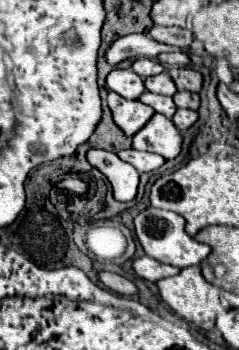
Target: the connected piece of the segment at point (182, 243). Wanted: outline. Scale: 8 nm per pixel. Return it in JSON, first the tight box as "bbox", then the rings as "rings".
{"bbox":[135,207,211,269],"rings":[[[149,207],[149,209],[141,211],[135,217],[135,235],[137,235],[147,257],[153,257],[153,259],[167,263],[167,265],[175,265],[179,269],[199,265],[211,253],[211,249],[207,245],[197,243],[193,237],[189,237],[185,233],[185,221],[181,215],[177,215],[173,211],[165,211],[165,209]]]}

